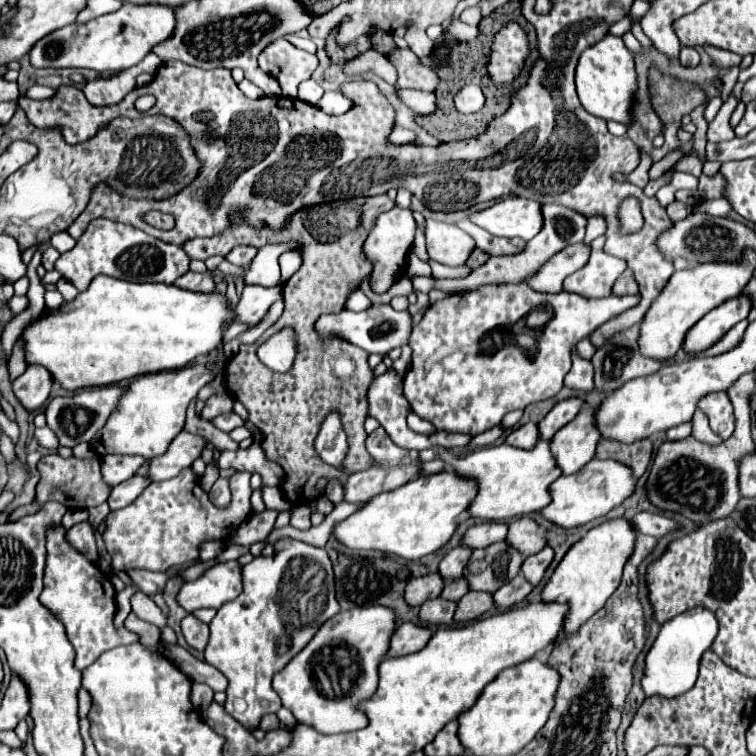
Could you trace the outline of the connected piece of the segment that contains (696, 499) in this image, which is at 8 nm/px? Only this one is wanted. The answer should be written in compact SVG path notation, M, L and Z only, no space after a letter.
M747 373L727 391L733 405L735 430L733 435L717 447L699 443L693 437L683 441L663 441L657 449L653 467L649 471L645 489L647 499L661 511L679 513L693 523L709 523L729 517L741 499L739 495L739 459L743 455L755 453L751 439L751 419L749 419L749 399L755 393L755 375Z

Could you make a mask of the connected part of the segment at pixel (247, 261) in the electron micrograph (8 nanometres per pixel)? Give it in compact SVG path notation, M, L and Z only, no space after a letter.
M235 247L229 255L227 261L231 261L233 265L239 265L243 269L247 269L251 265L251 259L255 259L255 247Z

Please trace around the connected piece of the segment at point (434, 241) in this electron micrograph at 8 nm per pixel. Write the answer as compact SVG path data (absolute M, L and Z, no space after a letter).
M427 221L427 253L433 261L449 267L465 265L475 249L475 241L457 225Z

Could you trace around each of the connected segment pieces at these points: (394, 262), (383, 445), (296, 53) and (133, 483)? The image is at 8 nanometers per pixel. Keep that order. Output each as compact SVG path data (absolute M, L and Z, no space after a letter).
M393 207L391 211L385 211L383 215L377 217L375 227L371 229L369 237L363 243L363 255L365 259L373 265L371 269L371 291L373 293L385 293L395 281L399 281L405 273L405 257L411 251L415 239L415 219L411 209L401 209L401 207Z
M383 427L375 429L369 437L367 437L367 451L373 455L375 459L375 465L359 471L351 473L347 477L347 481L343 483L343 501L347 503L365 503L367 499L371 499L373 495L377 493L383 493L383 491L391 491L395 487L401 487L405 483L409 483L411 479L419 477L421 475L421 459L419 459L419 453L417 451L407 451L407 449L399 449L391 437L387 435L387 431L383 431Z
M275 39L259 55L259 67L277 79L285 97L297 99L299 81L311 78L317 57L285 39Z
M135 475L135 477L131 477L131 479L127 479L127 481L119 483L119 485L115 485L115 487L111 489L109 499L107 499L109 509L111 509L111 511L117 511L117 509L127 507L133 499L139 497L139 493L141 493L149 483L151 483L151 481L147 481L147 477Z

